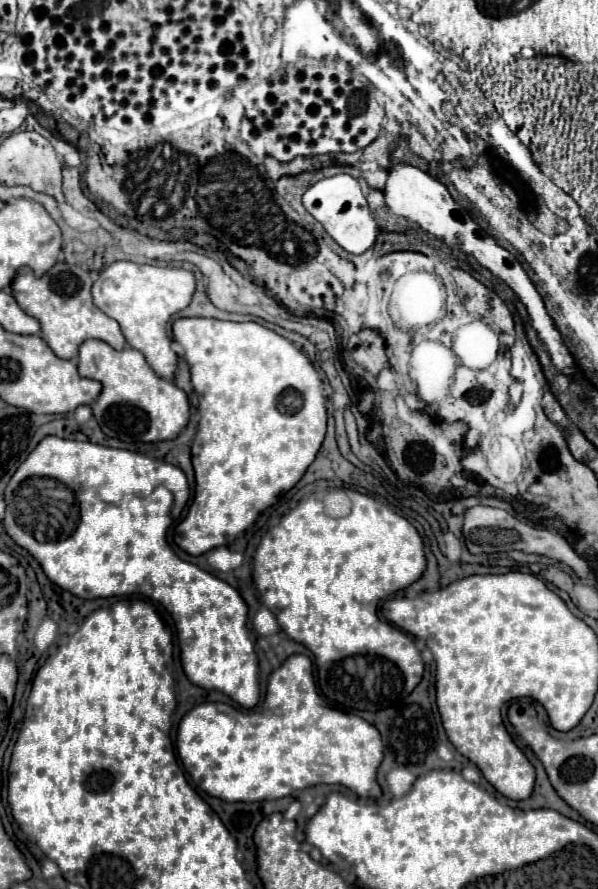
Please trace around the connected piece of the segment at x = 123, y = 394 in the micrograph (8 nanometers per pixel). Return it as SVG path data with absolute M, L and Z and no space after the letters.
M85 340L79 348L79 374L83 378L99 380L103 384L103 392L91 404L91 408L101 430L111 438L119 438L123 442L175 440L189 424L187 394L181 388L177 388L171 380L159 378L147 364L145 356L131 346L115 350L103 340Z

